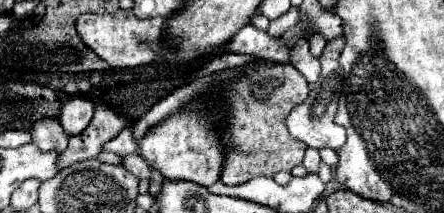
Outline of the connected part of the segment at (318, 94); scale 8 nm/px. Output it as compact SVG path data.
M333 38L327 42L321 60L321 76L319 80L313 84L313 90L309 92L309 100L305 100L305 104L299 104L287 120L287 128L291 132L293 138L305 142L309 148L321 150L321 148L333 148L339 150L345 144L345 128L337 126L333 122L333 116L337 112L337 102L339 102L339 92L343 88L343 72L339 66L339 54L343 50L343 38Z

